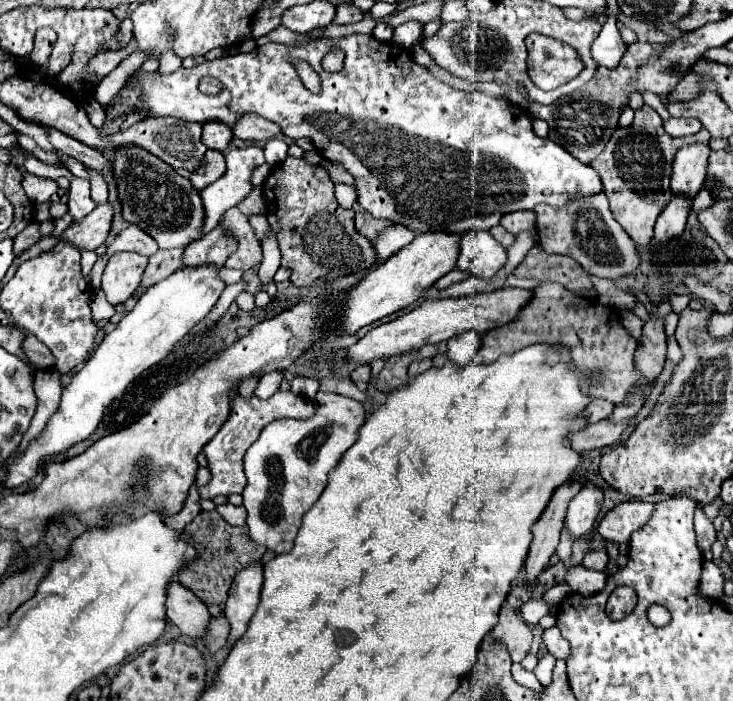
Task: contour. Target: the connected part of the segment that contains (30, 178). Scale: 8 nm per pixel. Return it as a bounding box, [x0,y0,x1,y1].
[22,172,58,204]

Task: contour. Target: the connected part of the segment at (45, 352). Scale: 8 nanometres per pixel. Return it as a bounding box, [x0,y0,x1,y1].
[22,334,54,370]

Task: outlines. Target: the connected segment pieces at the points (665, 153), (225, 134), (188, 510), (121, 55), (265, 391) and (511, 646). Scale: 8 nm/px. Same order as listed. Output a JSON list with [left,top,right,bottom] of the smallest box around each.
[[590,106,710,248],[202,120,232,152],[168,486,200,530],[87,37,137,80],[254,372,282,398],[486,602,532,662]]

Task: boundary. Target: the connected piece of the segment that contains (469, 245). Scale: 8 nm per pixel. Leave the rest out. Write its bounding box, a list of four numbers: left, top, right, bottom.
[458,232,508,278]

